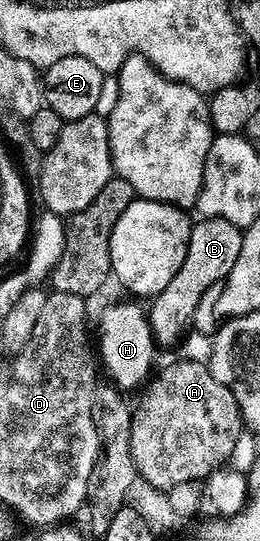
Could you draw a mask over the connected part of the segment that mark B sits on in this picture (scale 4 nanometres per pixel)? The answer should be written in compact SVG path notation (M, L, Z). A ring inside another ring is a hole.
M200 218L198 222L191 228L189 249L185 253L185 261L181 261L181 269L177 269L173 281L169 281L169 285L165 285L165 289L150 300L151 330L155 341L161 345L178 344L184 338L185 332L191 327L193 309L197 309L197 301L201 301L205 289L214 283L222 283L241 254L243 231L237 225L224 219Z

